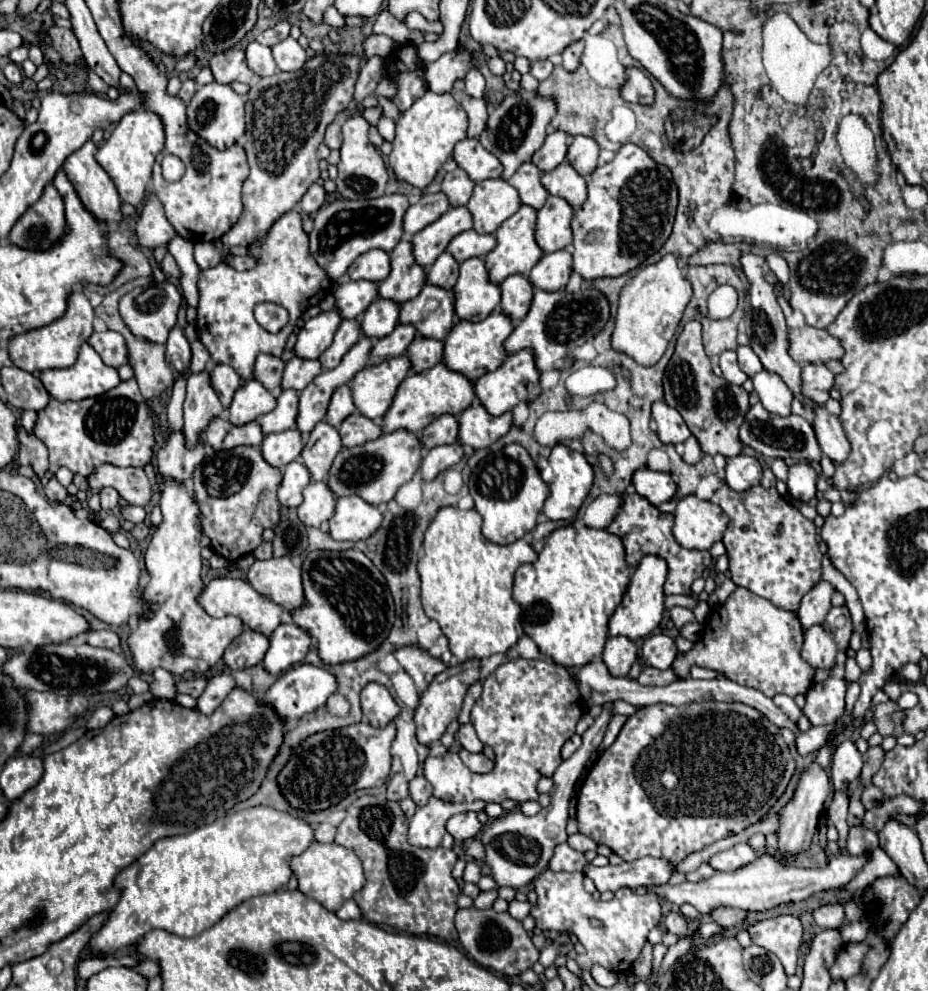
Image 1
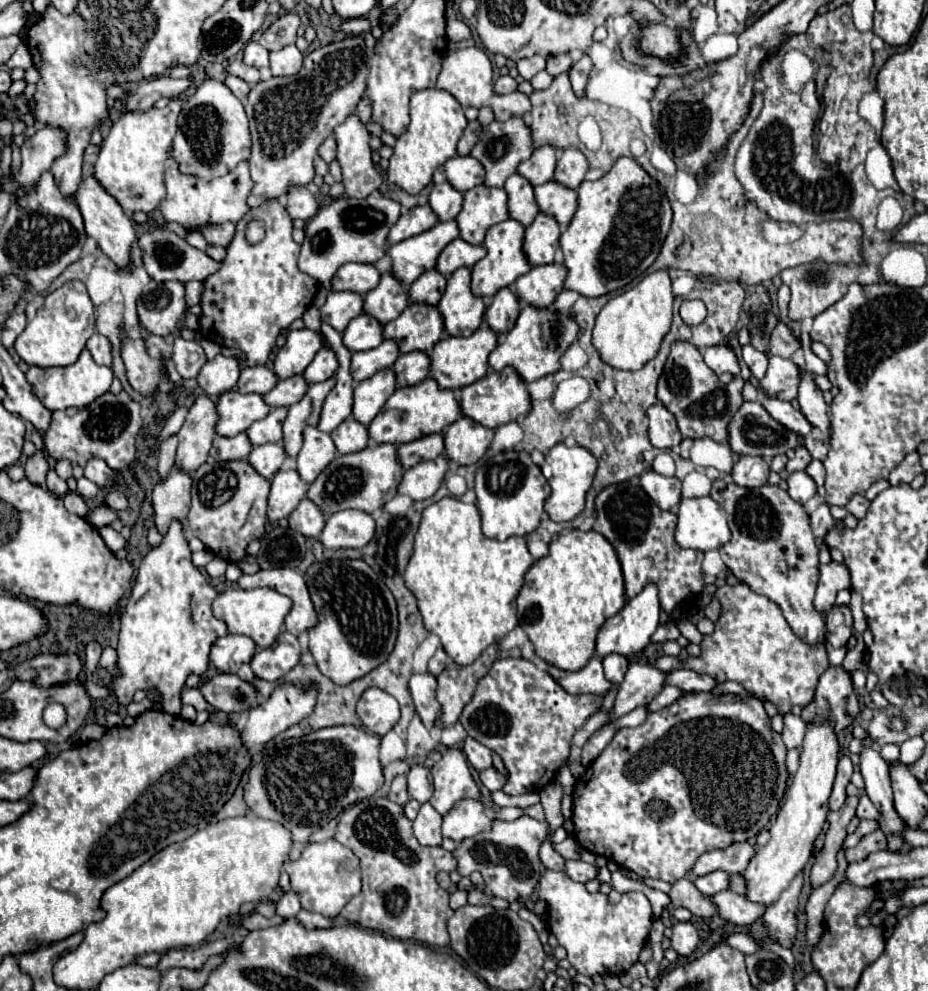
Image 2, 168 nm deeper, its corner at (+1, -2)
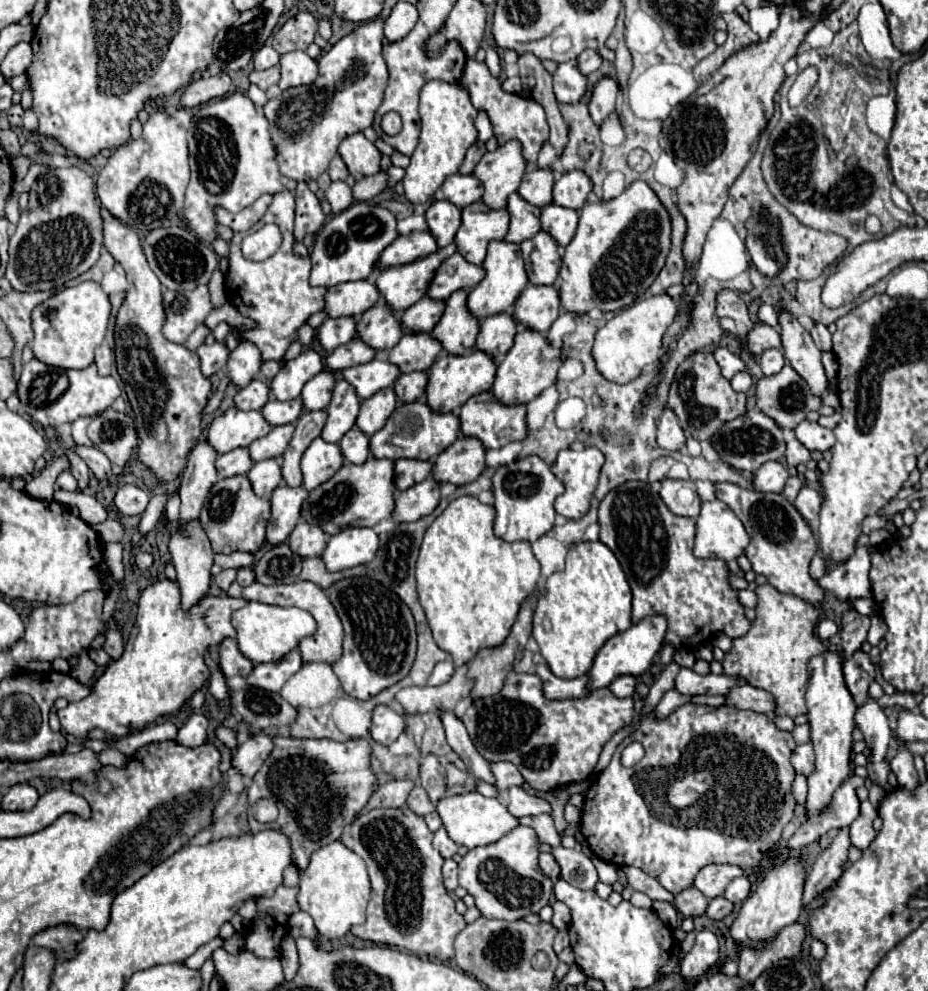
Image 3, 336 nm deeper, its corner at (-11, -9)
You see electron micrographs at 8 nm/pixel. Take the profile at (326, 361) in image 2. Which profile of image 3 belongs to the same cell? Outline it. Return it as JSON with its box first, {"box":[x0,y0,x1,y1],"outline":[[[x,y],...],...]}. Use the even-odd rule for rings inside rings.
{"box":[301,370,335,412],"outline":[[[329,370],[319,372],[315,378],[311,378],[303,390],[301,390],[301,400],[303,400],[303,410],[305,412],[315,412],[315,410],[325,410],[335,386],[335,376]]]}

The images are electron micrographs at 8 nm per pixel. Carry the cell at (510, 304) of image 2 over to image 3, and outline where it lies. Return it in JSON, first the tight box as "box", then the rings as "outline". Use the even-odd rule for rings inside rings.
{"box":[475,314,517,364],"outline":[[[495,314],[481,320],[475,346],[477,350],[489,354],[499,364],[503,356],[509,352],[509,346],[513,346],[515,334],[517,334],[517,324],[513,322],[513,316]]]}

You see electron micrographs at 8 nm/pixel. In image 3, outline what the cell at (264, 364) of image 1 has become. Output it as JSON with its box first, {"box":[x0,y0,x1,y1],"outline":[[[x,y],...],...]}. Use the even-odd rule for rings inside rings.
{"box":[233,378,269,410],"outline":[[[255,378],[245,388],[237,390],[233,400],[239,410],[261,410],[261,406],[265,406],[265,402],[269,400],[269,386],[267,382]]]}

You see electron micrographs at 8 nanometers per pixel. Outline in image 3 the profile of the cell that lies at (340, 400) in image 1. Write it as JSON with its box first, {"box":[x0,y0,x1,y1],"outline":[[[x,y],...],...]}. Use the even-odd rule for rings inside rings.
{"box":[321,380,359,444],"outline":[[[337,380],[331,404],[325,408],[327,422],[321,432],[321,438],[325,442],[337,444],[347,430],[355,426],[355,418],[359,414],[359,398],[345,380]]]}

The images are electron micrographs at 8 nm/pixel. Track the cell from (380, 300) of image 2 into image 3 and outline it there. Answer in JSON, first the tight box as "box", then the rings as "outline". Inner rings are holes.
{"box":[357,302,403,350],"outline":[[[379,302],[377,306],[369,308],[357,320],[357,336],[373,350],[391,350],[401,340],[403,328],[397,314],[385,304]]]}

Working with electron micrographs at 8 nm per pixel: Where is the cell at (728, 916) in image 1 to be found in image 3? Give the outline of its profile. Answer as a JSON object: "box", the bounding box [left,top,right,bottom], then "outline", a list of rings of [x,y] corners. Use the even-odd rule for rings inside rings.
{"box":[673,886,709,918],"outline":[[[695,886],[681,890],[679,894],[675,894],[675,900],[673,900],[673,906],[687,918],[703,916],[707,904],[709,904],[709,900]]]}

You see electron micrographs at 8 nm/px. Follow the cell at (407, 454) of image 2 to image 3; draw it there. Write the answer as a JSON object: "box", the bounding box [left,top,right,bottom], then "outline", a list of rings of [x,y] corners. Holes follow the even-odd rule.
{"box":[393,460,431,490],"outline":[[[395,460],[395,468],[393,468],[393,484],[395,490],[407,490],[417,482],[423,482],[425,478],[431,476],[431,462],[421,462],[421,460]]]}

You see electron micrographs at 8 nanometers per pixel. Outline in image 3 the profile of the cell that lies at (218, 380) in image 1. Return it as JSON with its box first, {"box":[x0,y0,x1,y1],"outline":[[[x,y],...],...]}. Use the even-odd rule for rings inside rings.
{"box":[227,340,261,388],"outline":[[[241,340],[239,346],[229,354],[229,362],[227,362],[227,374],[231,376],[233,384],[243,388],[247,386],[261,368],[261,352],[259,348],[249,342],[249,340]]]}

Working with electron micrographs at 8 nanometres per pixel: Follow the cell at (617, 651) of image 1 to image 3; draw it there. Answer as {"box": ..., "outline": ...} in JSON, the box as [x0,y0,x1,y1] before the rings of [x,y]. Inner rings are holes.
{"box":[609,676,635,698],"outline":[[[625,676],[625,678],[615,678],[615,680],[611,682],[609,690],[611,690],[617,698],[627,698],[627,696],[631,696],[631,694],[635,692],[635,678],[629,678],[629,676]]]}

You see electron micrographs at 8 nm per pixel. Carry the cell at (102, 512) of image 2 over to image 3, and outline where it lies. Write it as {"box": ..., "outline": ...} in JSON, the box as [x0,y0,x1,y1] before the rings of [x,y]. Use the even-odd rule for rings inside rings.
{"box":[53,490,107,526],"outline":[[[57,490],[53,494],[53,500],[59,502],[61,506],[77,506],[79,512],[81,512],[81,520],[87,522],[89,526],[95,526],[103,520],[107,520],[107,512],[105,508],[93,498],[93,496],[87,496],[85,492],[81,490],[75,490],[75,492],[67,492],[67,490]]]}

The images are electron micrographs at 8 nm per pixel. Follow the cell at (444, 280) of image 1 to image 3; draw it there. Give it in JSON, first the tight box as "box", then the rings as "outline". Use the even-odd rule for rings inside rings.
{"box":[399,296,445,334],"outline":[[[425,296],[419,302],[415,302],[411,308],[407,308],[401,314],[399,322],[401,322],[403,330],[407,328],[407,332],[411,332],[411,334],[425,334],[435,328],[443,310],[445,310],[445,302],[437,302],[437,300],[431,300]]]}

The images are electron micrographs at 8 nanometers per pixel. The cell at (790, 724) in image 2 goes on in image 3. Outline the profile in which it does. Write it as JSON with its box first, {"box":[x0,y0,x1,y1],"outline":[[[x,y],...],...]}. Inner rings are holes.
{"box":[791,742,815,776],"outline":[[[811,742],[795,748],[795,752],[791,756],[791,766],[795,768],[797,774],[803,774],[803,776],[809,776],[815,770],[815,754],[813,754]]]}

